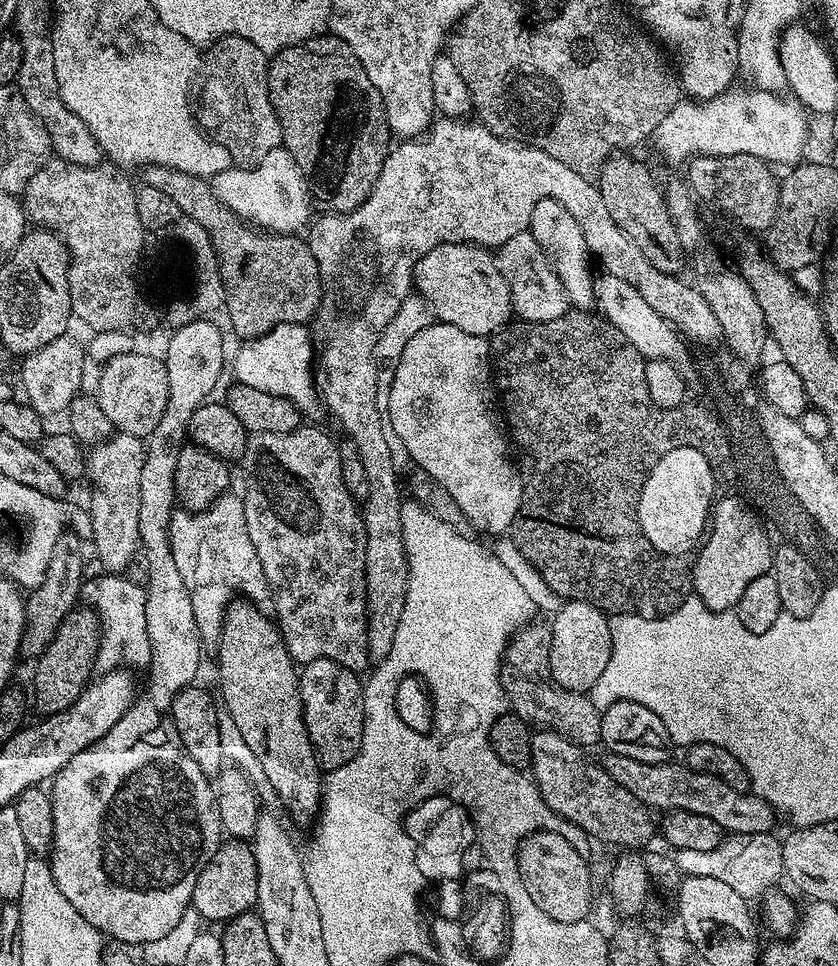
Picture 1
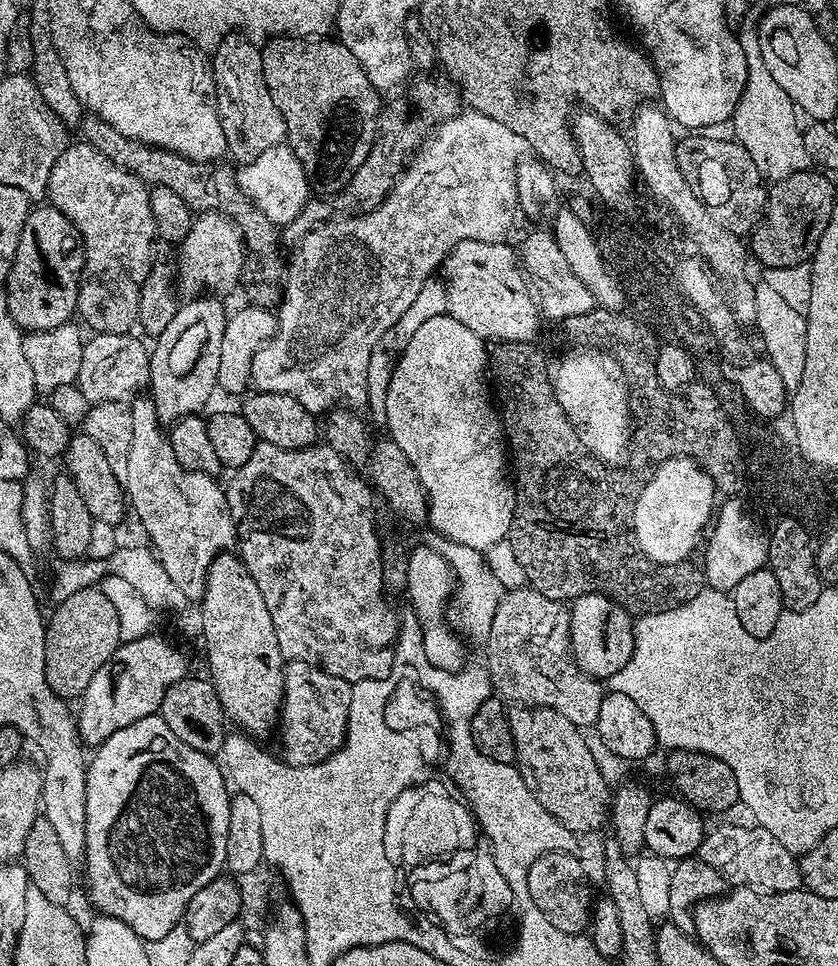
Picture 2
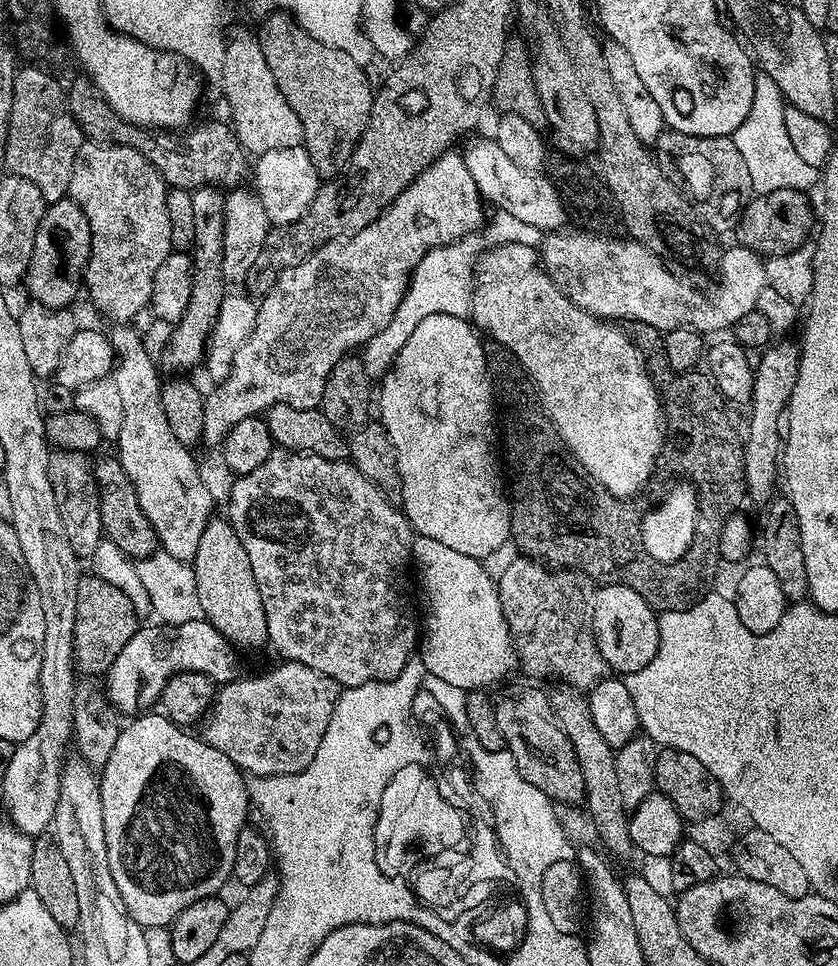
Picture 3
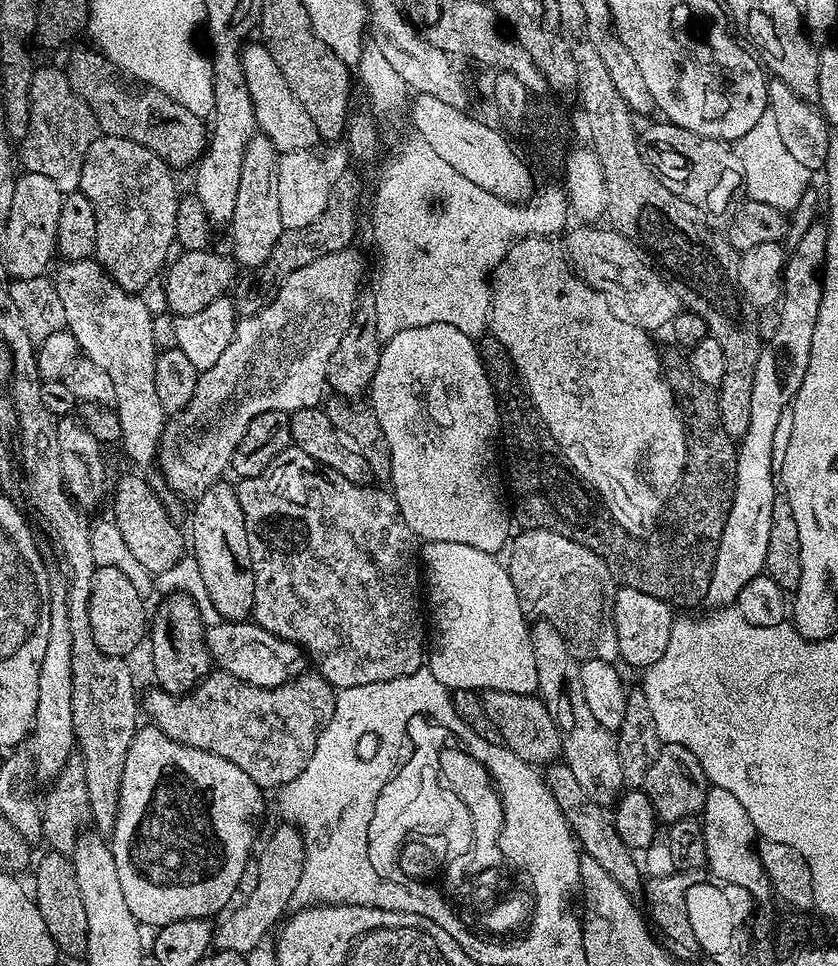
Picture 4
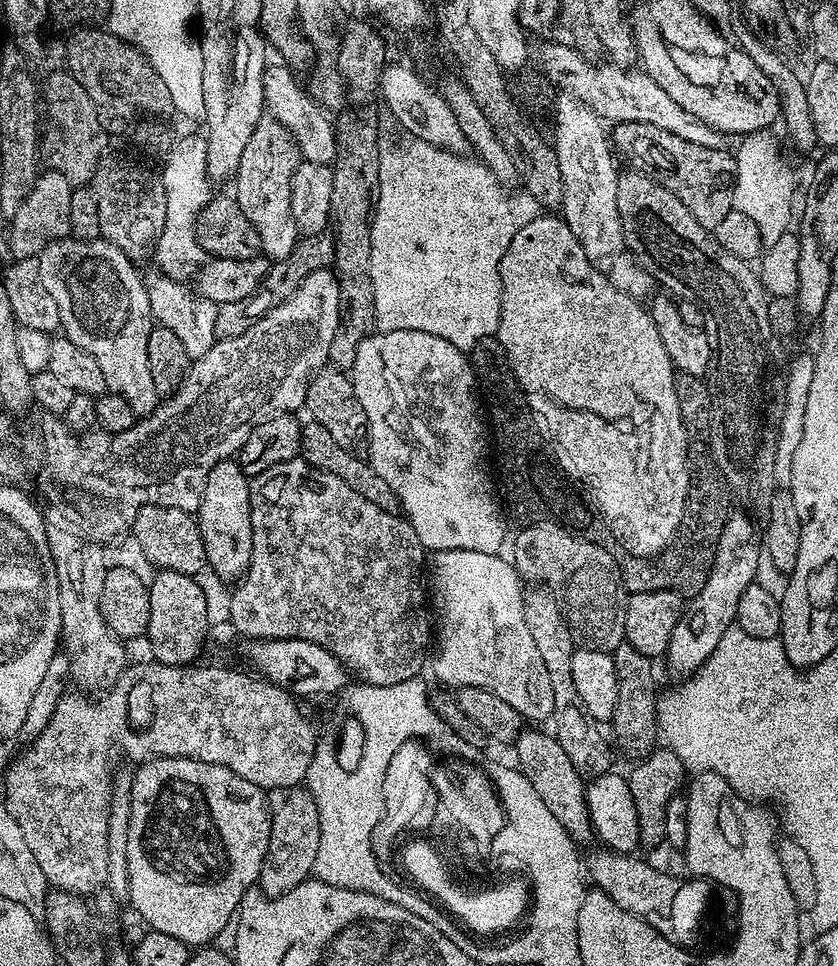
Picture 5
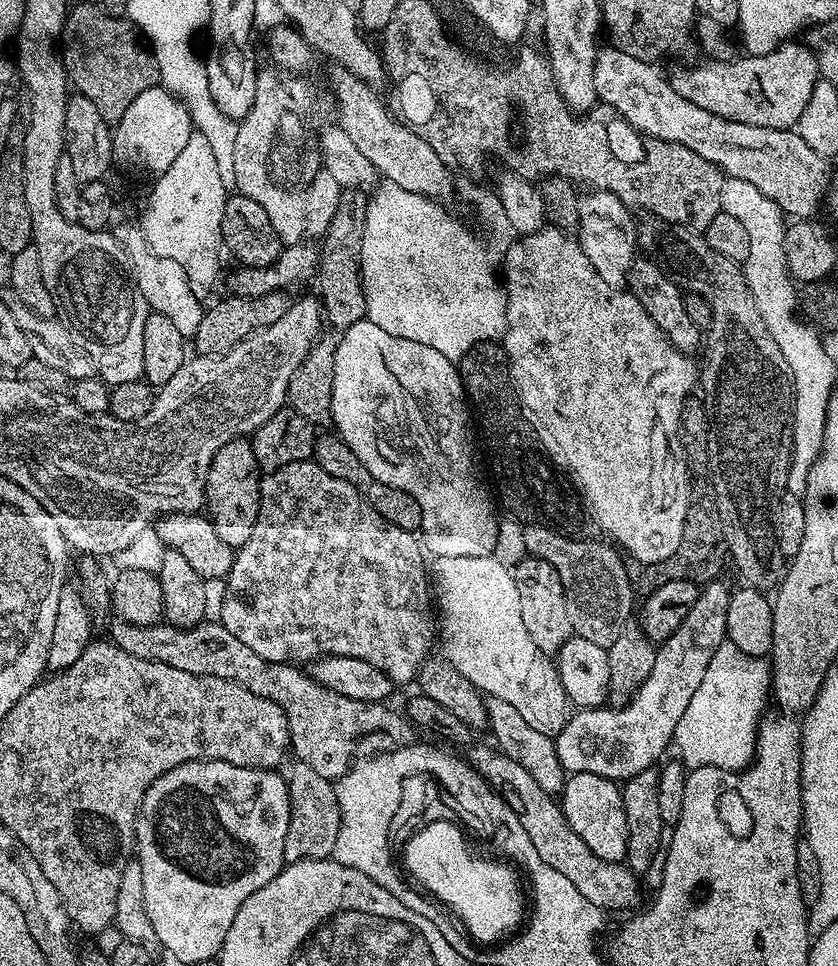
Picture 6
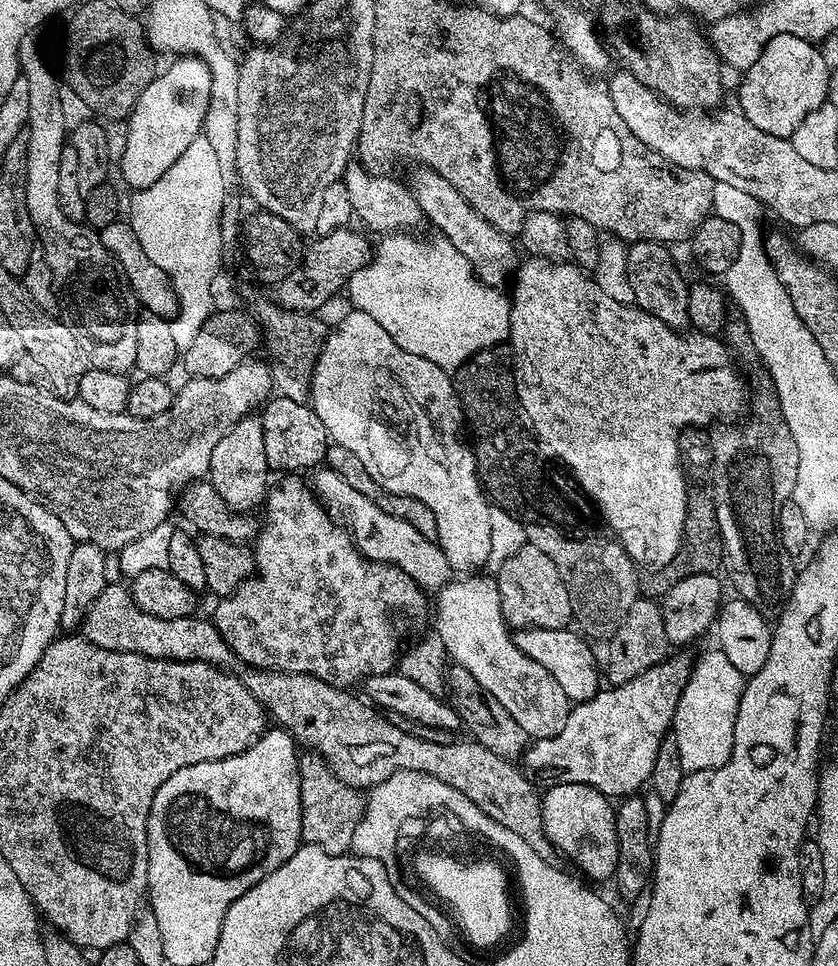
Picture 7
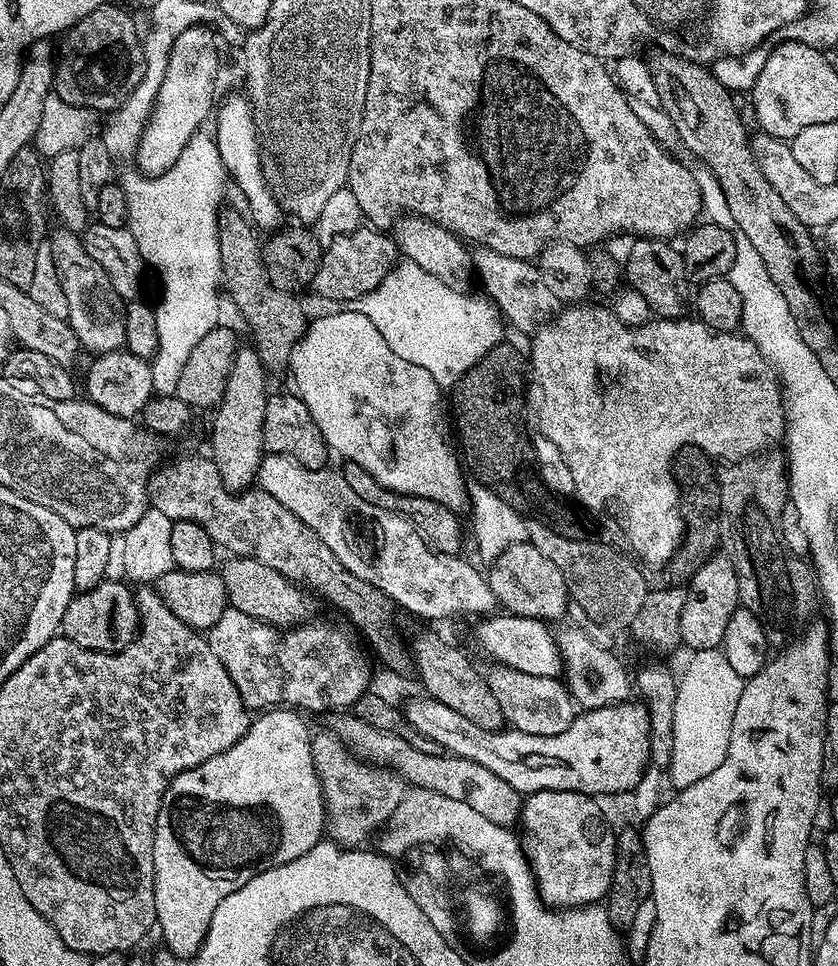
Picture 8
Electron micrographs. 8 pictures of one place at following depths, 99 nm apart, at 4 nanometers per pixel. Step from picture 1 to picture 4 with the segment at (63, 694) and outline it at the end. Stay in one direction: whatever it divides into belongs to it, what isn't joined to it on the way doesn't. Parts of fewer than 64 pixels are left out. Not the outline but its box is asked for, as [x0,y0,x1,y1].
[90,566,150,657]

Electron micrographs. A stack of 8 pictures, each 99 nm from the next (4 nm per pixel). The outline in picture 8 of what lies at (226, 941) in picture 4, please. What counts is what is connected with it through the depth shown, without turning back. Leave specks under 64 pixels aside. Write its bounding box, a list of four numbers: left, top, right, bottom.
[310,730,406,850]

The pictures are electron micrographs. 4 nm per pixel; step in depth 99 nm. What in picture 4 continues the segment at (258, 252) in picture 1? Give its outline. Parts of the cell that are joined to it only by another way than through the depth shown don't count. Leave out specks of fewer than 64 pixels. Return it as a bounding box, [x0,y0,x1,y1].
[66,47,210,170]

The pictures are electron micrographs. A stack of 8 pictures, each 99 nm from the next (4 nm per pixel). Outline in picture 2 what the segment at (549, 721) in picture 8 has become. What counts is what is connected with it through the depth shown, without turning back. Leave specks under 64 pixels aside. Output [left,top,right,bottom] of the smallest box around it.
[406,546,463,672]

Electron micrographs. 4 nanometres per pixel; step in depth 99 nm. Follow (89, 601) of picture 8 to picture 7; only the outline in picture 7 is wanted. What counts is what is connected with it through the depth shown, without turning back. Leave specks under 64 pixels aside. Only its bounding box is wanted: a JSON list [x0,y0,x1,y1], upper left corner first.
[80,584,238,669]

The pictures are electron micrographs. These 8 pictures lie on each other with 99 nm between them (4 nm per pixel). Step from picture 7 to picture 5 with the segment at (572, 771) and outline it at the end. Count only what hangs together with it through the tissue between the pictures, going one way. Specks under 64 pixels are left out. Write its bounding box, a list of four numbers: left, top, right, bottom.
[666,520,762,674]

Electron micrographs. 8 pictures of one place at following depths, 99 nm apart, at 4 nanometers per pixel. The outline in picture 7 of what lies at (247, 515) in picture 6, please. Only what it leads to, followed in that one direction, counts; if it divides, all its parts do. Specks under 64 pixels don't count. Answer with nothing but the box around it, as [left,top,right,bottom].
[207,414,270,513]

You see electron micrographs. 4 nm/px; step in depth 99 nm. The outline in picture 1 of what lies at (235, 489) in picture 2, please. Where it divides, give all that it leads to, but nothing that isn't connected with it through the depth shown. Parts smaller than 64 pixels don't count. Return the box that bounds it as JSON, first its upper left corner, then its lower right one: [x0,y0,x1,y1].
[238,426,370,674]

